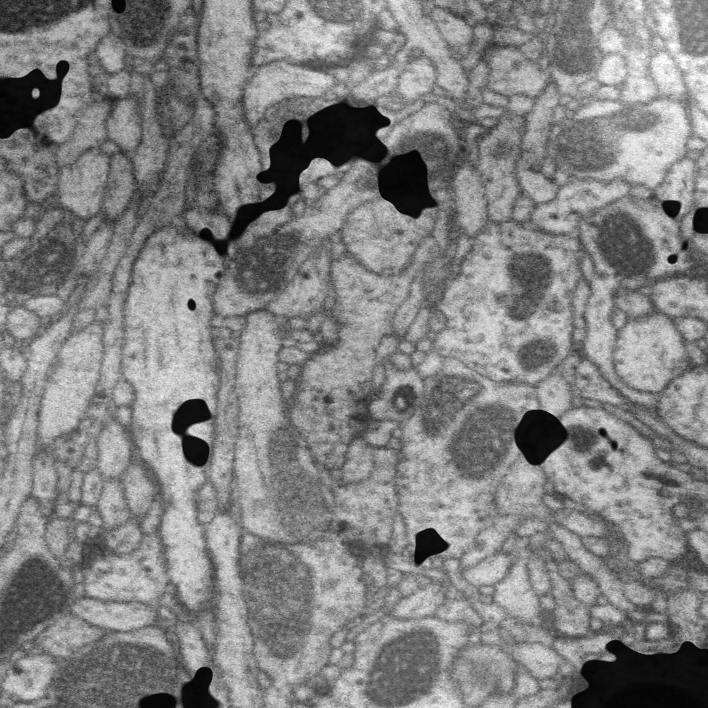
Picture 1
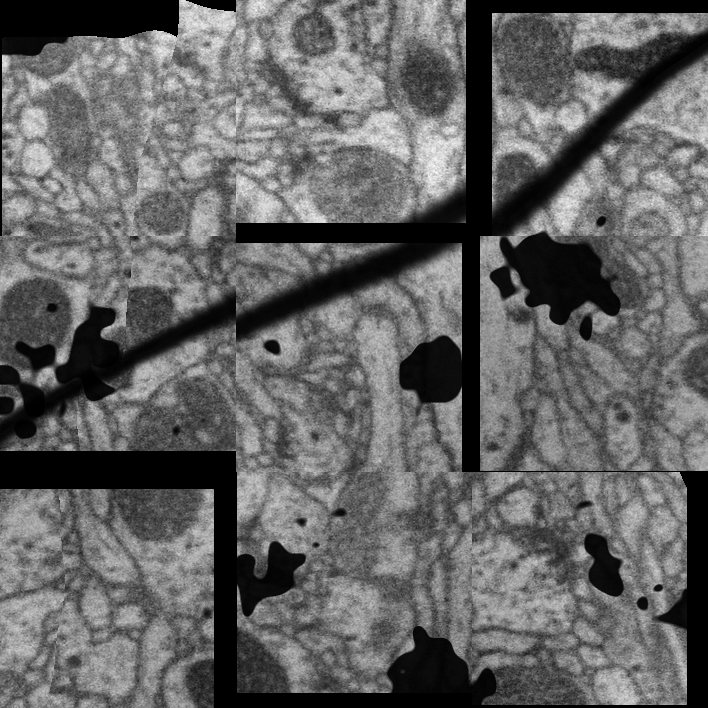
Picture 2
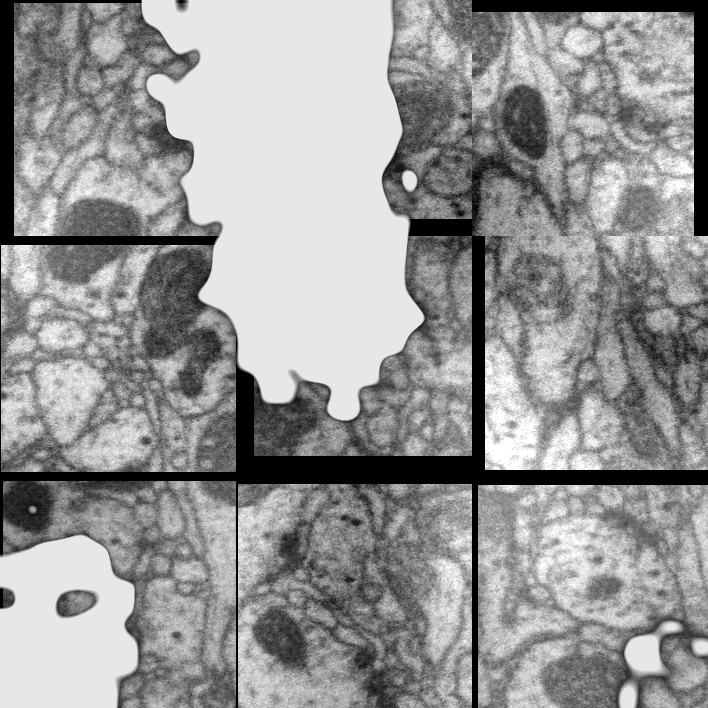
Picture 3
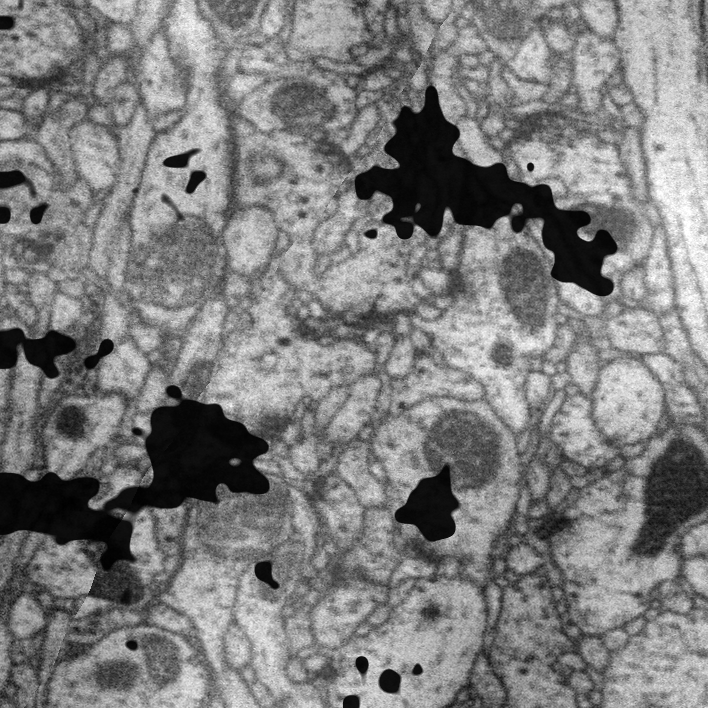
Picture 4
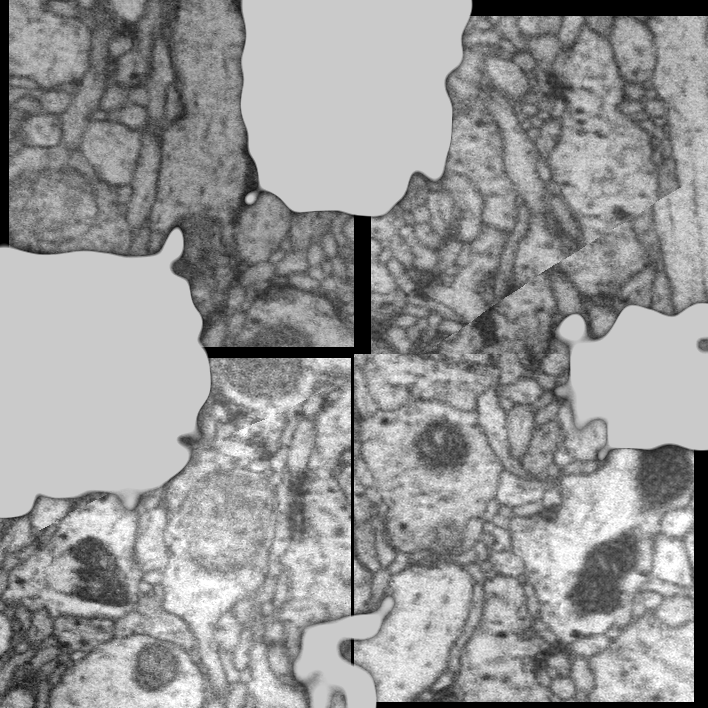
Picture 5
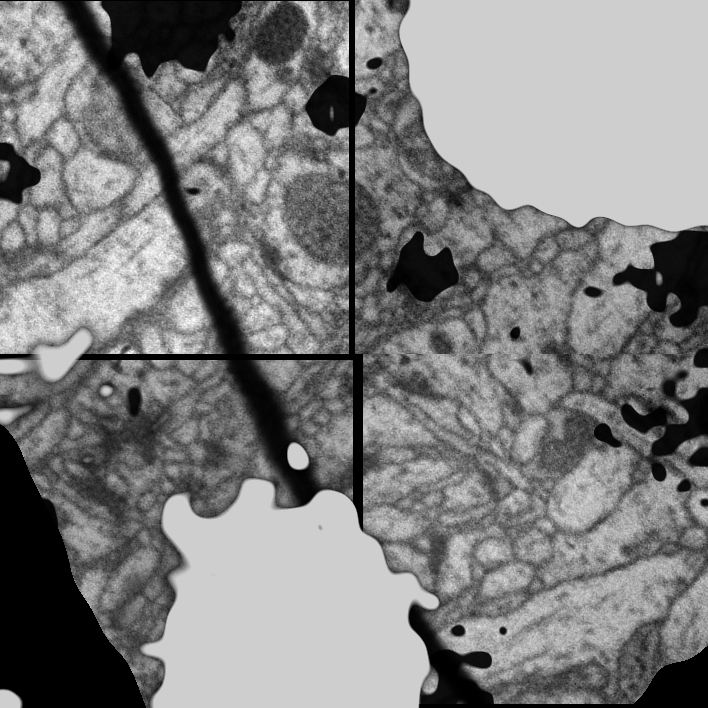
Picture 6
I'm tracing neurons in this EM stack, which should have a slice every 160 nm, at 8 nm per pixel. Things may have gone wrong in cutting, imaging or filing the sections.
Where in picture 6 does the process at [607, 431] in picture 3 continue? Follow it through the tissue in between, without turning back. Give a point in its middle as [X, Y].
[188, 144]

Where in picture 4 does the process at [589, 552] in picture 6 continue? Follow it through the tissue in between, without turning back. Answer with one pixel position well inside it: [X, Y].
[615, 543]

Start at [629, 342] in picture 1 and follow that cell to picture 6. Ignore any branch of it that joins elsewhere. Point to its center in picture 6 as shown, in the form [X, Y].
[587, 492]

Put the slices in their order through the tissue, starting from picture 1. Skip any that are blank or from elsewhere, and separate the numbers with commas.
1, 2, 3, 4, 5, 6

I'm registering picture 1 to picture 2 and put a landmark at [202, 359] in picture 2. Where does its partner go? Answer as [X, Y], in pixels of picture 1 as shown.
[441, 357]

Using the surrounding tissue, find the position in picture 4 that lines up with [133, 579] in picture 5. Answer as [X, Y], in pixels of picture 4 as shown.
[143, 571]

